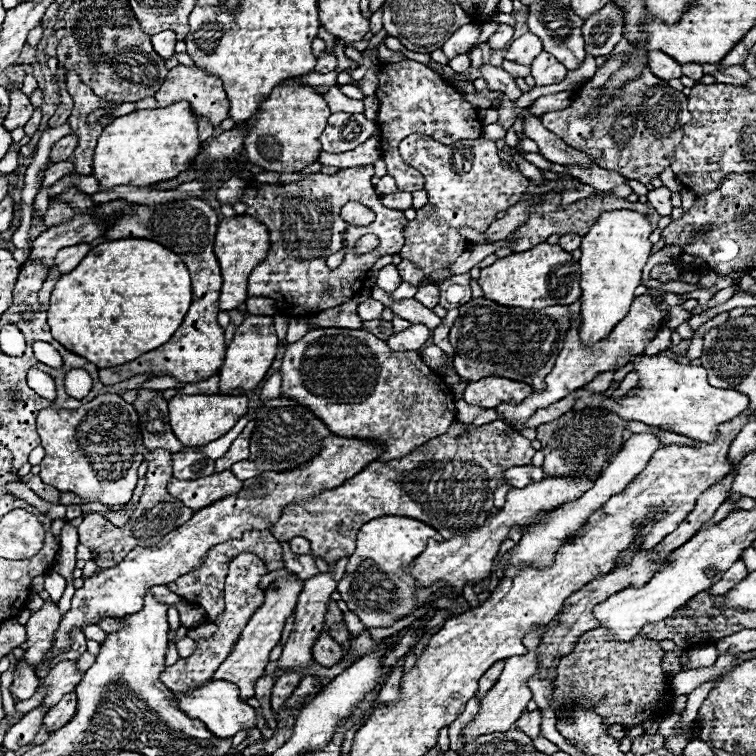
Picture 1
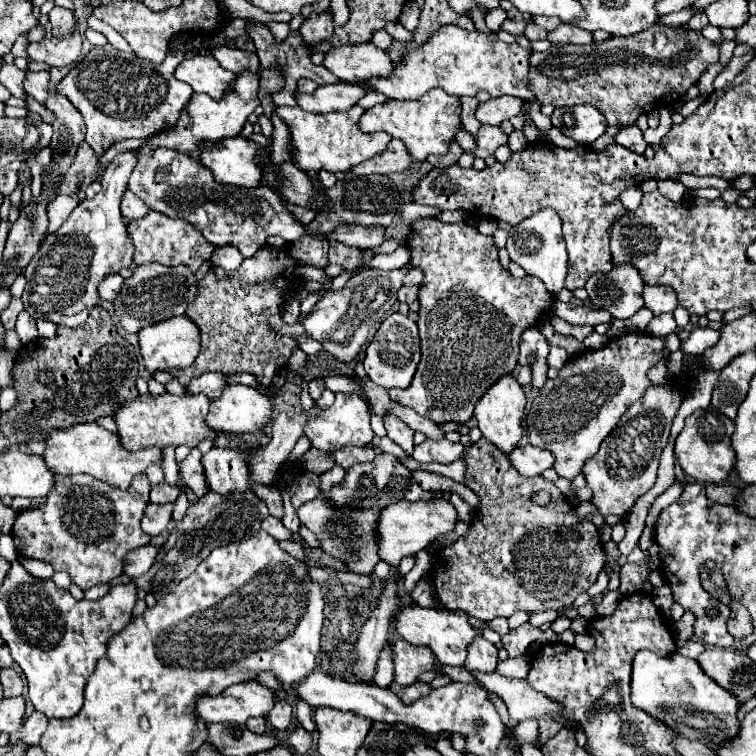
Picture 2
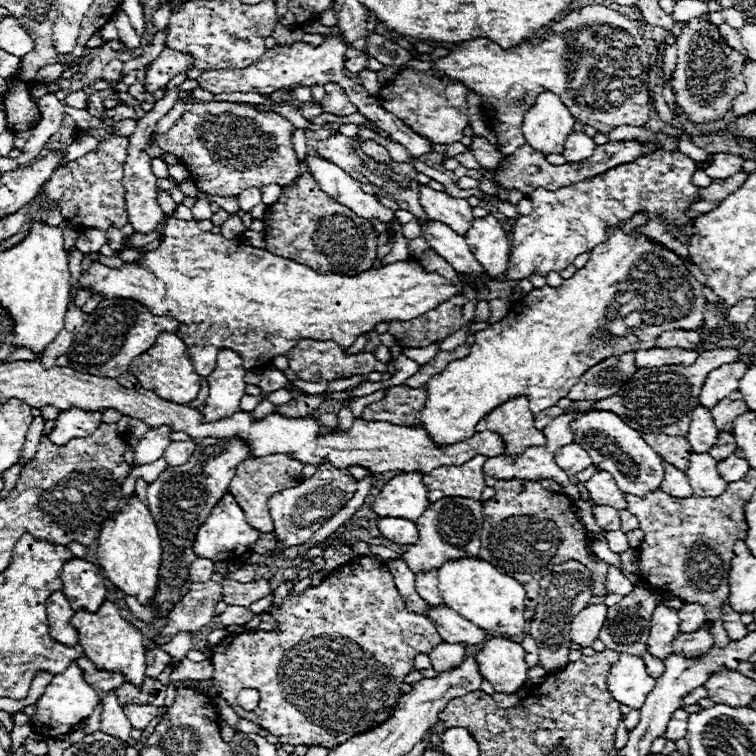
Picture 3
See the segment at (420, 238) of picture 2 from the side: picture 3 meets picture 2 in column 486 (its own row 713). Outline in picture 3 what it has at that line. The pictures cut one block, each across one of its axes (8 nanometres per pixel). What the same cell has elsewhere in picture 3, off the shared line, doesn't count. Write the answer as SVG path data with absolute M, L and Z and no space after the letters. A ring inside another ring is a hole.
M356 556L346 568L338 568L318 586L310 586L300 594L288 594L286 600L272 612L278 630L244 632L226 636L214 646L214 686L230 708L254 724L274 734L280 744L306 744L334 748L344 740L368 728L382 724L400 698L402 678L412 670L416 654L428 654L442 642L434 624L416 612L406 610L406 604L394 586L392 574L384 562L370 556ZM242 688L256 688L260 702L254 710L244 710L236 696Z

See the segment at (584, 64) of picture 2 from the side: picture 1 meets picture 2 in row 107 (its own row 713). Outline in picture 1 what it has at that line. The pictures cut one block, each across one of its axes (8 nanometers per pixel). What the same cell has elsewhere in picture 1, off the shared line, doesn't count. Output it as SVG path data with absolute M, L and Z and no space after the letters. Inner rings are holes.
M604 628L588 630L582 636L578 636L578 642L574 644L574 652L564 656L558 662L556 676L550 684L550 708L554 712L564 712L570 704L586 704L592 712L602 716L602 722L606 726L620 724L624 728L634 728L634 726L644 726L650 720L664 720L670 710L664 706L672 706L674 696L670 688L670 676L664 674L662 668L662 658L664 650L658 646L654 640L646 640L642 636L636 636L632 642L622 644L622 642L612 642L610 632Z

